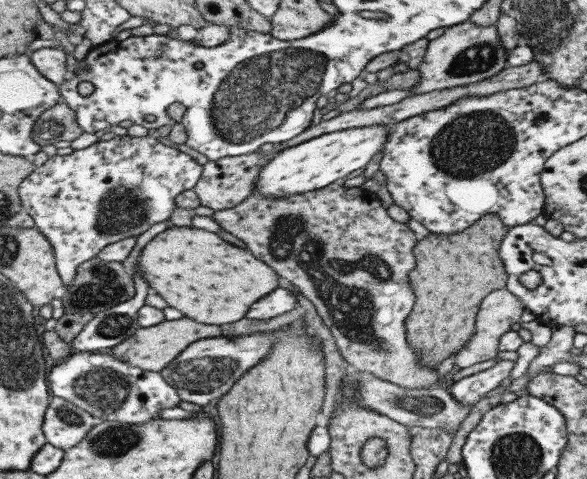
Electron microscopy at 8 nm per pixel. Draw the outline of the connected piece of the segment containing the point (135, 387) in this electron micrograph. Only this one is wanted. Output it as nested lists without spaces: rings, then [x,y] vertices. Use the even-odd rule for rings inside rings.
[[[78,352],[68,355],[64,361],[54,365],[48,373],[48,387],[52,395],[72,402],[100,421],[120,421],[122,423],[142,424],[158,419],[158,410],[179,406],[194,412],[201,406],[181,401],[176,390],[159,373],[143,371],[114,360],[111,354]]]

